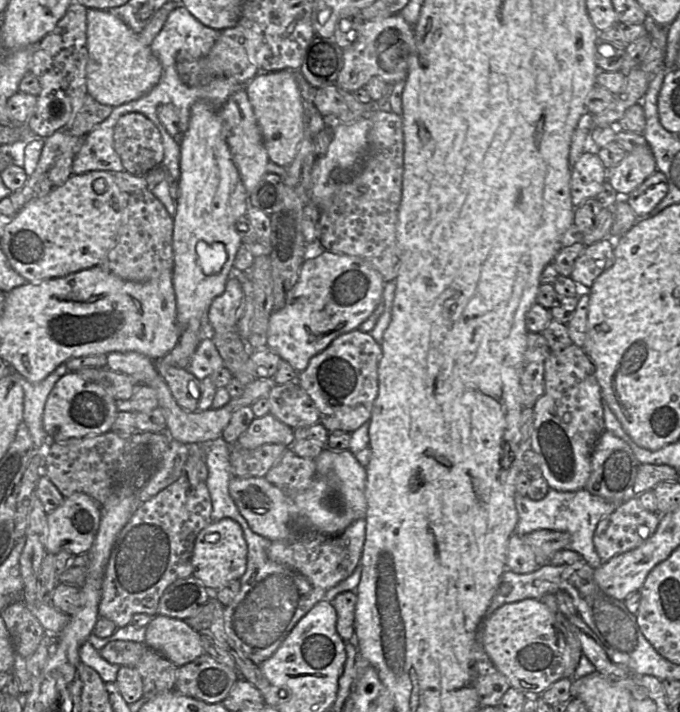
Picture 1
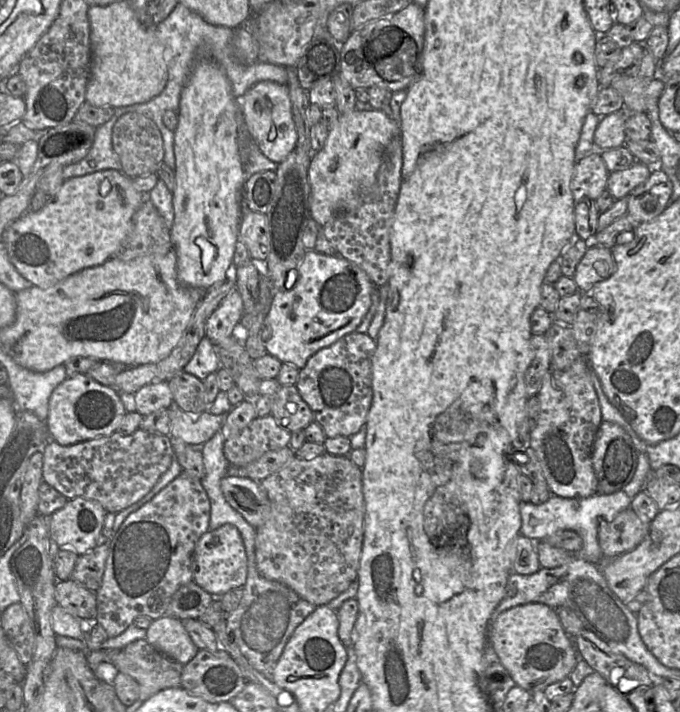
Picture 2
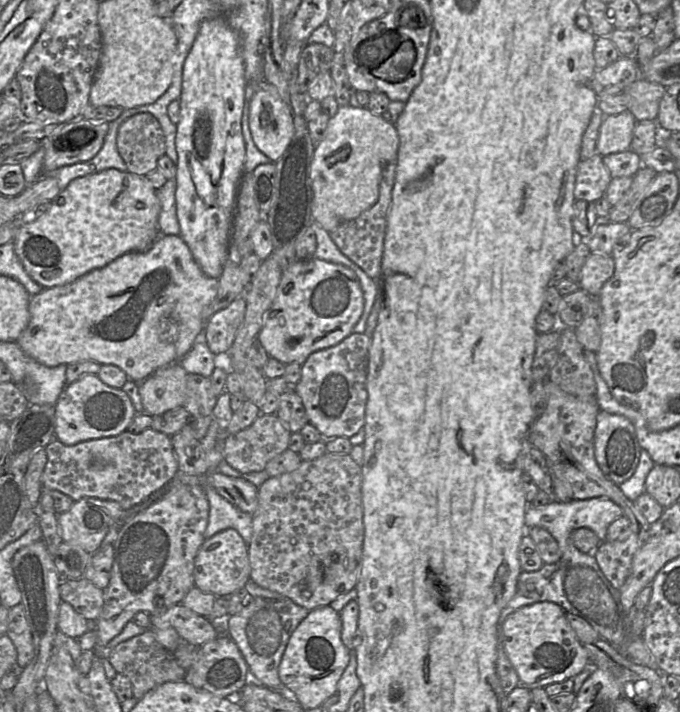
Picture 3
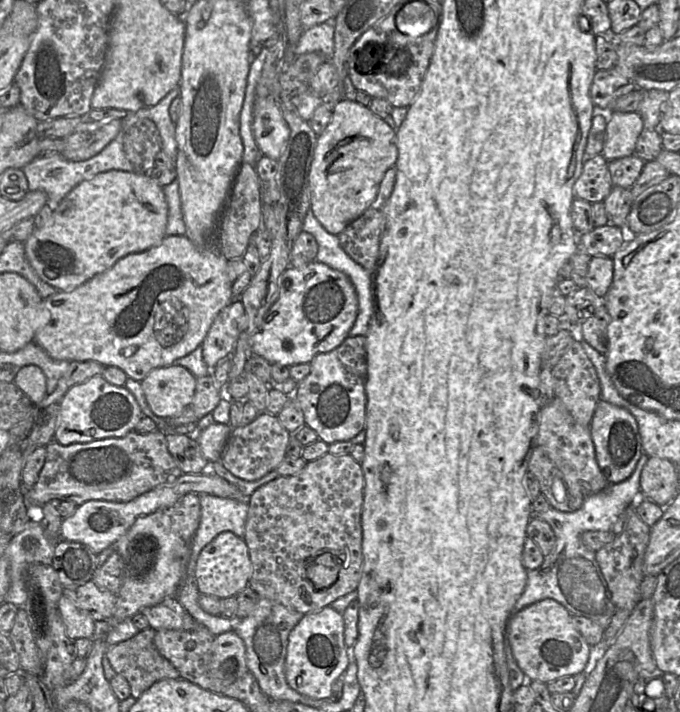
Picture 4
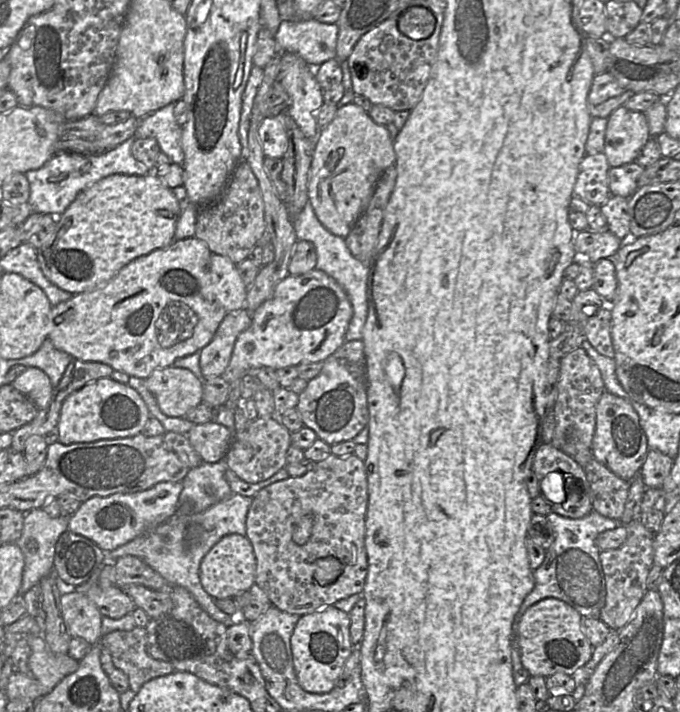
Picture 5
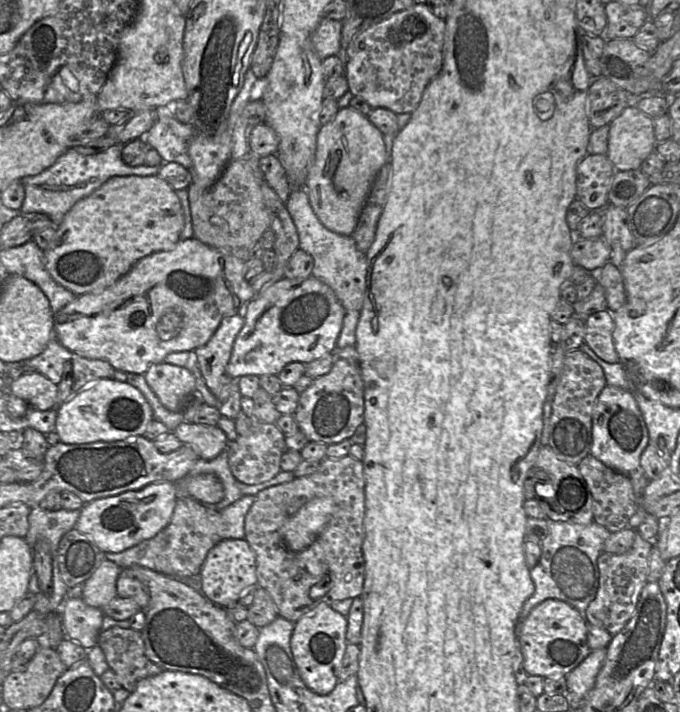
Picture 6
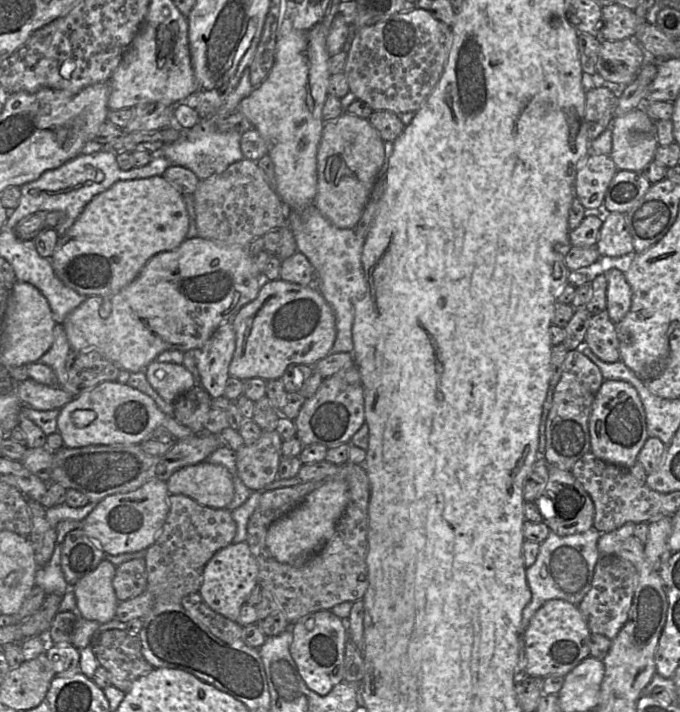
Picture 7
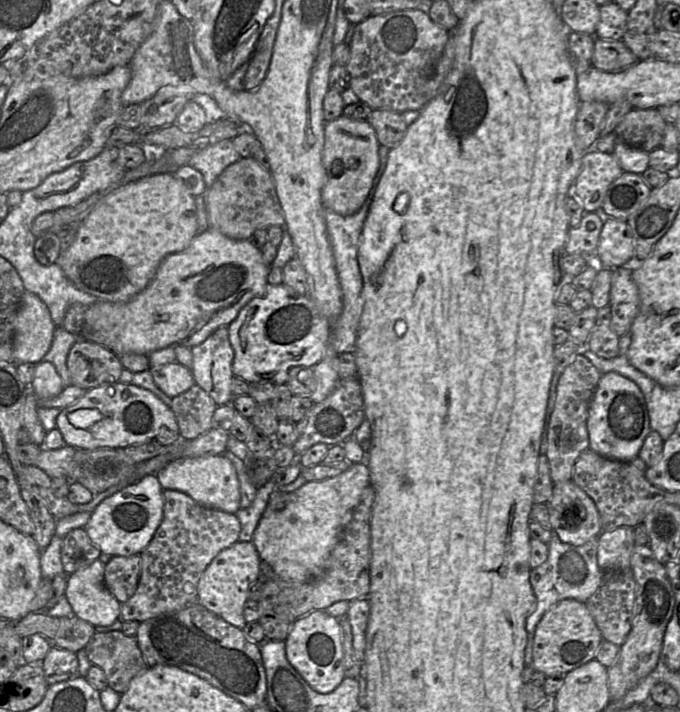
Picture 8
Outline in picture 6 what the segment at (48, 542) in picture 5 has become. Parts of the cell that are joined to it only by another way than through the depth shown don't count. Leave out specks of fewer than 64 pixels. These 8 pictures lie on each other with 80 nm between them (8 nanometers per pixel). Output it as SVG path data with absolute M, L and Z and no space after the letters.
M40 505L33 507L28 516L29 529L24 539L31 548L36 540L47 540L53 561L57 558L57 548L62 535L75 528L79 515L80 510L50 511Z

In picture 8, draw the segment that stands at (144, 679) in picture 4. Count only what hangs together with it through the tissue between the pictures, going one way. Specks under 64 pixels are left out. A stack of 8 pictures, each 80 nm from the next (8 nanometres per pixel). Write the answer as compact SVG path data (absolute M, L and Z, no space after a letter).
M122 631L95 632L84 650L92 665L99 666L104 671L108 686L120 694L127 690L134 677L148 667L136 636L126 636Z

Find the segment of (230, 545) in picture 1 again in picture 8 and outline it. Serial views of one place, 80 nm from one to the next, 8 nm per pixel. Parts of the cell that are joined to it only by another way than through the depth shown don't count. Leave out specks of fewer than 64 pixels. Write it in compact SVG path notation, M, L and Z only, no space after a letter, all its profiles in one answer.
M237 541L222 550L210 562L199 580L198 602L227 623L243 629L246 625L243 617L244 604L248 600L250 586L259 579L260 563L261 559L252 541Z

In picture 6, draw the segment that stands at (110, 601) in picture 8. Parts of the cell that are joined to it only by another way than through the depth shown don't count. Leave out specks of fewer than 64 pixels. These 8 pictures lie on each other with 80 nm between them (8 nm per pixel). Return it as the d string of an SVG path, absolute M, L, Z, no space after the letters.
M104 559L96 571L82 584L82 599L101 609L117 596L116 581L122 568Z

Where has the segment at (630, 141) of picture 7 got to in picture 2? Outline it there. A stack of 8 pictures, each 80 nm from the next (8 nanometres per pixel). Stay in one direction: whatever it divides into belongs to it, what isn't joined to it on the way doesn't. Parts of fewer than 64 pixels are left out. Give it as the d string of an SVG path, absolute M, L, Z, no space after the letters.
M615 112L600 118L594 133L594 143L597 150L615 149L625 146L626 112Z

